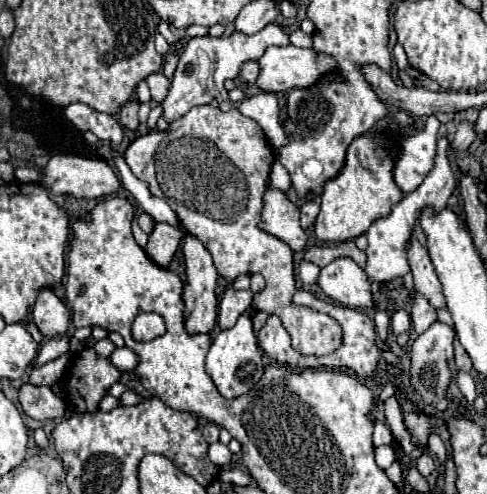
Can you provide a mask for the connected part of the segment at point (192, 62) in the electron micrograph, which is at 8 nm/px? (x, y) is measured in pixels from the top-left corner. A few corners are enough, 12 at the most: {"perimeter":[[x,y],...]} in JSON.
{"perimeter":[[277,23],[255,35],[193,37],[165,97],[167,123],[227,99],[223,83],[267,47],[287,45]]}

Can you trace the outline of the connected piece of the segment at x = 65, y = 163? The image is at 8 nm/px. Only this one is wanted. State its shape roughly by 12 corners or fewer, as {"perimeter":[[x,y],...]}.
{"perimeter":[[53,155],[39,183],[55,195],[103,199],[121,189],[103,159]]}

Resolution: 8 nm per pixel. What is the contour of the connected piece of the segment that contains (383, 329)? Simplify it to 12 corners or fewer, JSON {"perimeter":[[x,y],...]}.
{"perimeter":[[376,309],[375,327],[384,341],[390,318],[385,311]]}

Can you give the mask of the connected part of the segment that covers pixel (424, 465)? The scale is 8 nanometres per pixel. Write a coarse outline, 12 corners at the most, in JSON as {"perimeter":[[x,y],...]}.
{"perimeter":[[423,453],[417,459],[417,471],[429,477],[435,471],[435,457]]}

